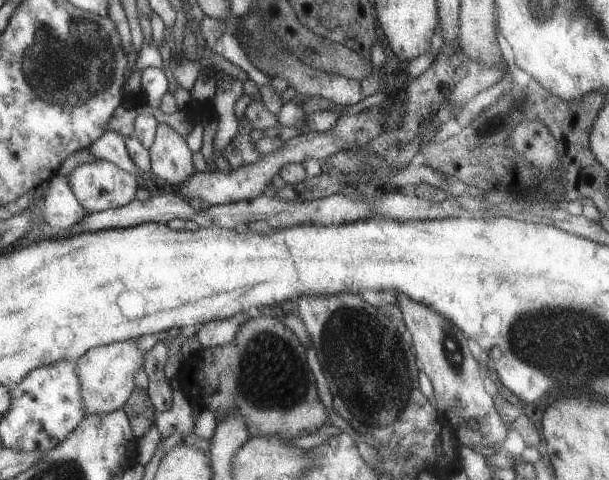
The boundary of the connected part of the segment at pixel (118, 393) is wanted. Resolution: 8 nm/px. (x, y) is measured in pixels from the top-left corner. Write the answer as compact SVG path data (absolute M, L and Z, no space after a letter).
M136 339L103 344L88 349L75 360L76 375L83 391L84 414L107 414L121 408L132 394L133 374L144 363L144 352L135 344Z

